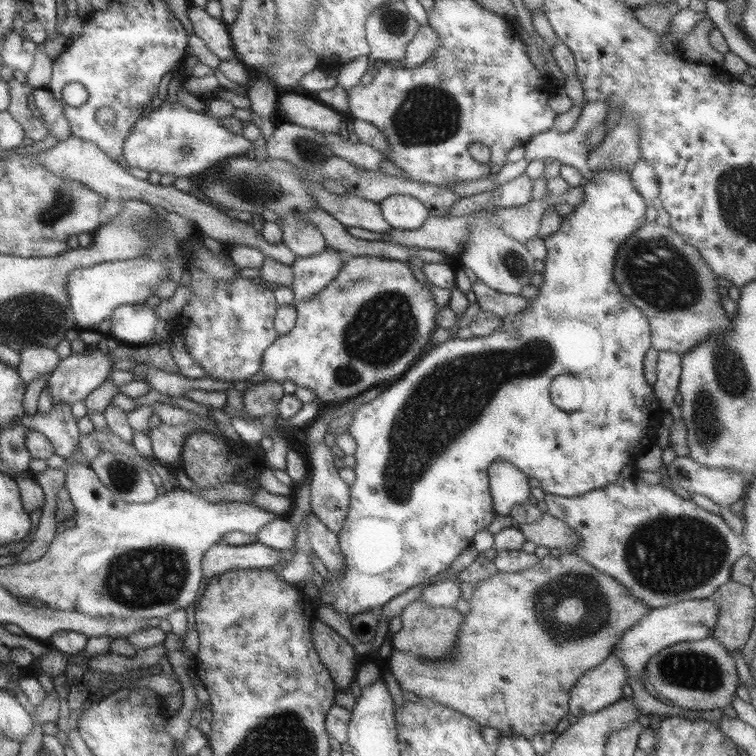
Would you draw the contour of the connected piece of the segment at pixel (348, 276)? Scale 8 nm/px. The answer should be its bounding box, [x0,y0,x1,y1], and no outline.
[260,256,438,404]

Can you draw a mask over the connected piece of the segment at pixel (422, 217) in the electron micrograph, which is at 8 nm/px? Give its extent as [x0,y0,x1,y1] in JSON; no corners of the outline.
[379,196,432,230]

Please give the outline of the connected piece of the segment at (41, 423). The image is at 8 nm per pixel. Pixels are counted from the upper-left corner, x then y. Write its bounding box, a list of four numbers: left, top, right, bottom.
[12,404,81,457]

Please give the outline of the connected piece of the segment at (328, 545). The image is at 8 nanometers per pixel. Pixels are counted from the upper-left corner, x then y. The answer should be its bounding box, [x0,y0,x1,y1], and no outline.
[305,512,345,572]

